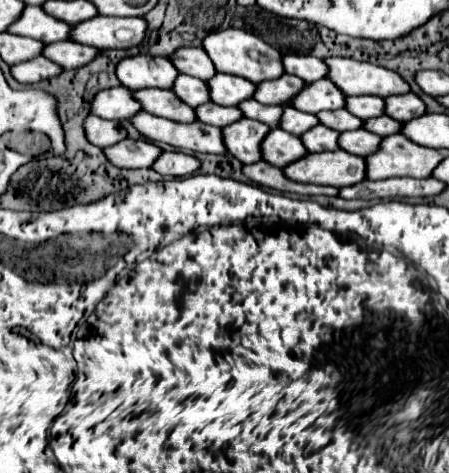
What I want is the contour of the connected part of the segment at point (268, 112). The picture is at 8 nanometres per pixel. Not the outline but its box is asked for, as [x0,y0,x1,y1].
[239,100,283,128]

